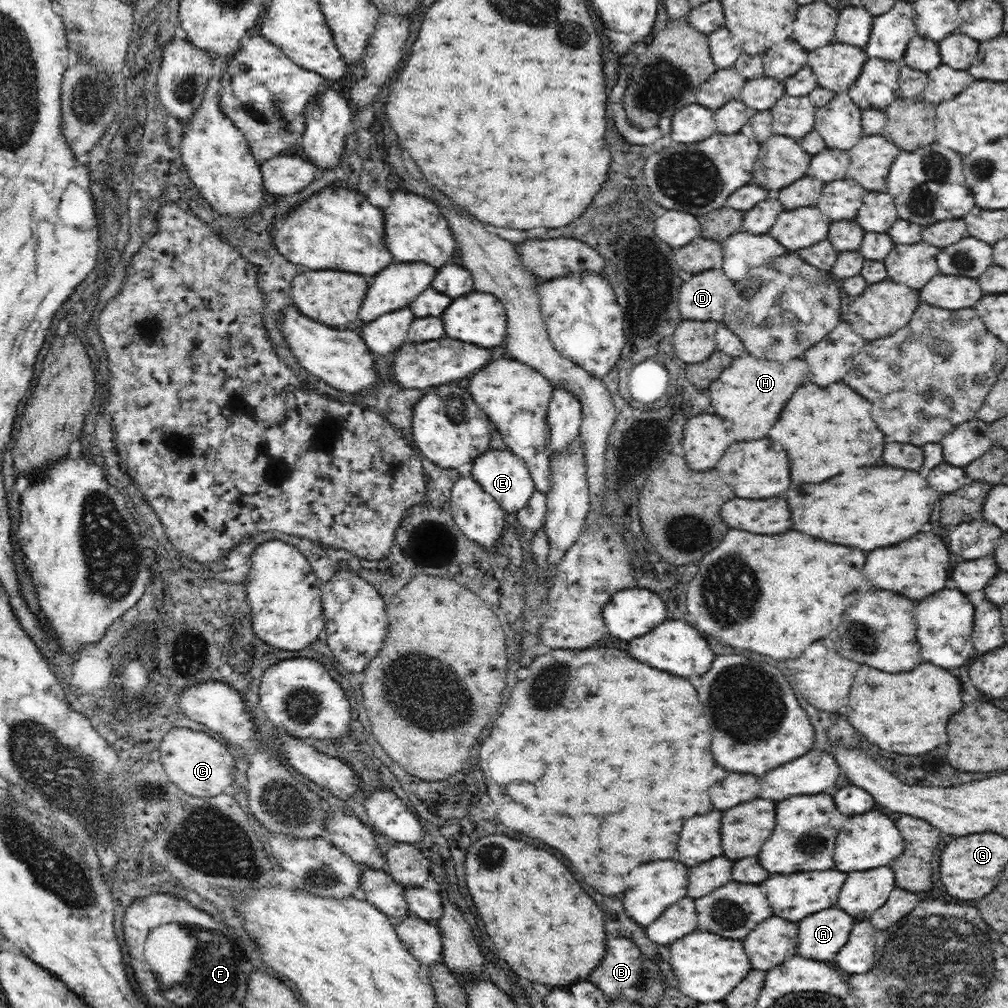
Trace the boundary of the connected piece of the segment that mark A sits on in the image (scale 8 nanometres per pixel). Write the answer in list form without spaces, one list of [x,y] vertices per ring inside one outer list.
[[[840,908],[816,912],[800,922],[798,952],[810,960],[832,960],[848,942],[854,918]]]

